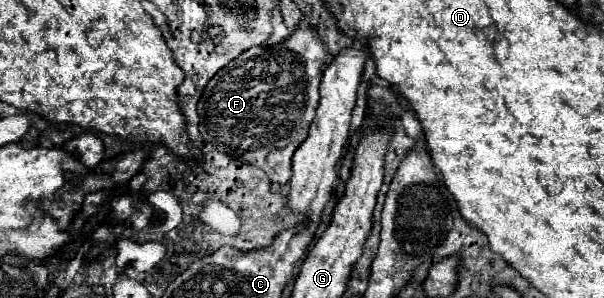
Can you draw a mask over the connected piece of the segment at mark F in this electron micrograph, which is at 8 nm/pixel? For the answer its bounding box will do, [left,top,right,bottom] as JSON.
[197,20,329,188]

